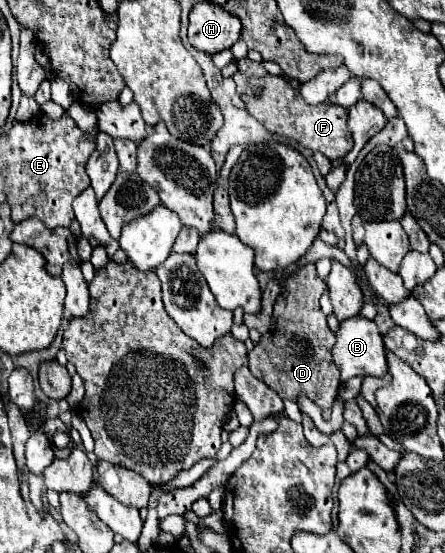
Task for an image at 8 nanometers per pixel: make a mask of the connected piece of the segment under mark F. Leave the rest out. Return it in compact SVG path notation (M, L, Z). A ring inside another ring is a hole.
M240 71L232 77L236 83L236 93L246 103L246 109L252 117L256 117L270 133L282 135L286 139L294 139L302 147L308 147L312 151L324 153L330 161L344 157L348 149L352 149L352 135L348 131L346 119L348 109L334 105L330 101L308 105L300 91L296 91L290 83L286 83L282 77L276 75L264 75L264 77L248 77Z

